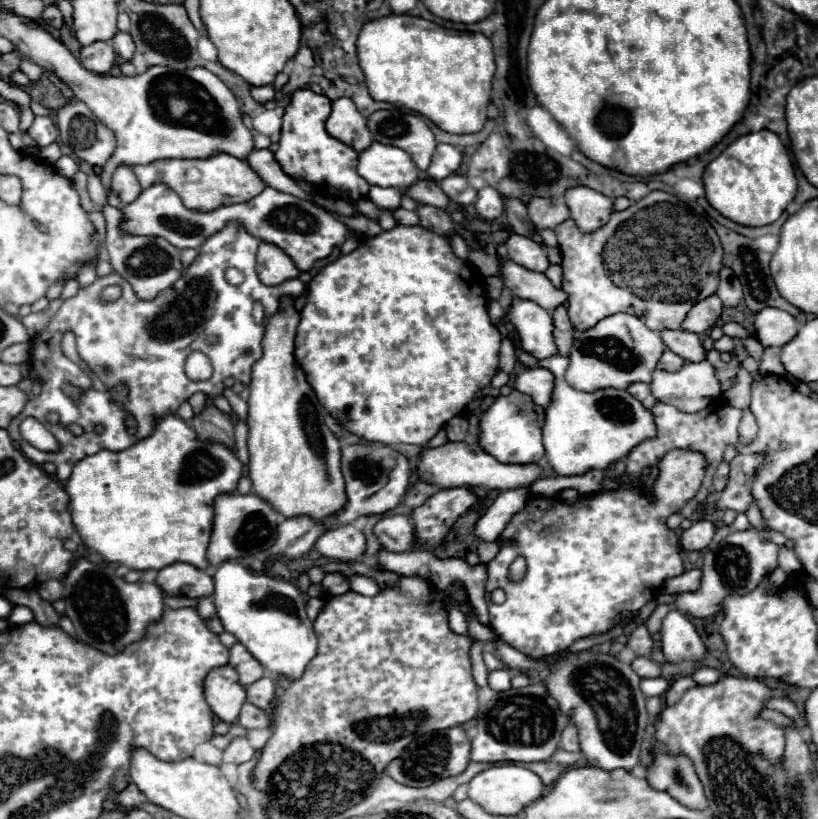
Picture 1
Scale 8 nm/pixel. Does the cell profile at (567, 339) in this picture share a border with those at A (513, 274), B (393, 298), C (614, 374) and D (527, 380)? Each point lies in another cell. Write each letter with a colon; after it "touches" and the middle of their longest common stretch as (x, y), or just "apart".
A: touches (558, 308)
B: apart
C: touches (573, 344)
D: apart

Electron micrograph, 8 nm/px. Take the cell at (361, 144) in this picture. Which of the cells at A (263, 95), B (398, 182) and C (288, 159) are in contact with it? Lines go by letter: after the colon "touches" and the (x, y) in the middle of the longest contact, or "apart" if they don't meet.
A: apart
B: touches (366, 147)
C: touches (335, 137)

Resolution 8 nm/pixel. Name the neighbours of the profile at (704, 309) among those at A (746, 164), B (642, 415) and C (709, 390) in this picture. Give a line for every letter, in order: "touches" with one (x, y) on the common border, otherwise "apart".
A: apart
B: apart
C: apart

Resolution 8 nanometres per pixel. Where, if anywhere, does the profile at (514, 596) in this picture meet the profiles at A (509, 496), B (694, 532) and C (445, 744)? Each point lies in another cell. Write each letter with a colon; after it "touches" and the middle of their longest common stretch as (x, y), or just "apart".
A: touches (515, 515)
B: touches (678, 541)
C: apart

